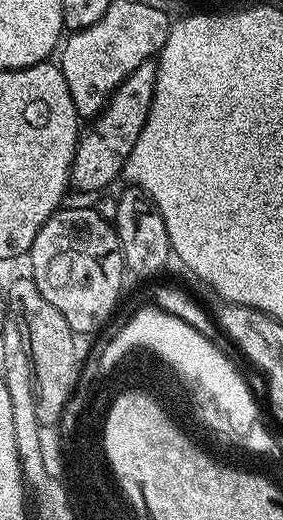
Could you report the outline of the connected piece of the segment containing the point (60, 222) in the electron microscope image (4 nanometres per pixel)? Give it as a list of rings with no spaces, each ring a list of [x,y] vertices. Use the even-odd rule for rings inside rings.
[[[60,207],[49,222],[37,230],[29,253],[29,275],[46,300],[65,314],[65,322],[69,322],[74,332],[99,334],[112,323],[111,315],[123,292],[125,265],[119,235],[115,233],[112,221],[101,218],[94,207],[67,207]]]

